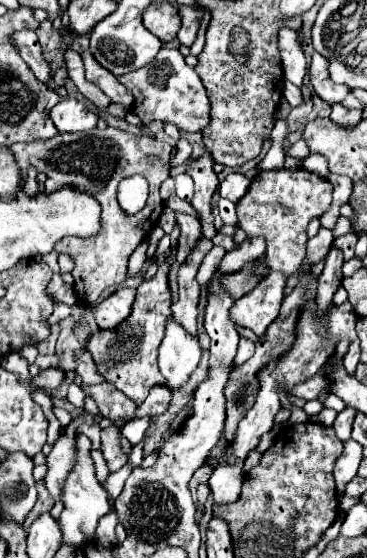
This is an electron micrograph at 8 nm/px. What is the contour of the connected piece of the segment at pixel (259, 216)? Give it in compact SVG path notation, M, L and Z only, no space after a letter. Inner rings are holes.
M306 169L262 171L252 179L248 193L236 203L238 227L242 231L246 231L246 239L252 239L258 235L262 235L266 239L266 269L294 275L306 257L306 243L308 243L306 227L308 227L310 219L321 216L330 207L330 201L332 201L332 183Z

